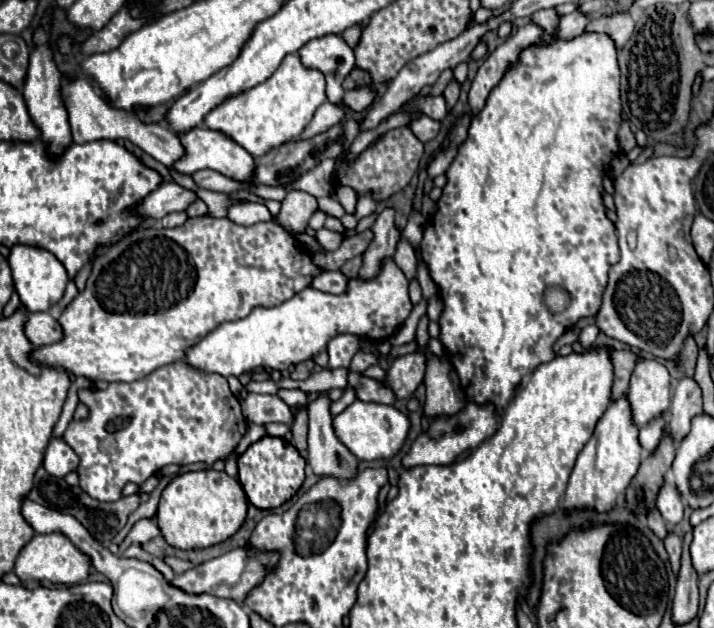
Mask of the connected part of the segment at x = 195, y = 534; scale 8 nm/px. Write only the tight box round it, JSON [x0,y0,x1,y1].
[156,468,248,548]

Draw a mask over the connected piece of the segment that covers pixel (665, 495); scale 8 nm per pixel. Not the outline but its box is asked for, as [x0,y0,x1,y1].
[656,482,684,524]

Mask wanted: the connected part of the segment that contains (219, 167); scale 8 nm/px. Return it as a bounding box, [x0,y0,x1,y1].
[174,126,254,180]

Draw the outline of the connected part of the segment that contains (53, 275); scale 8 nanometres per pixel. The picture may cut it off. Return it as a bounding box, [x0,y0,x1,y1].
[8,244,68,312]

